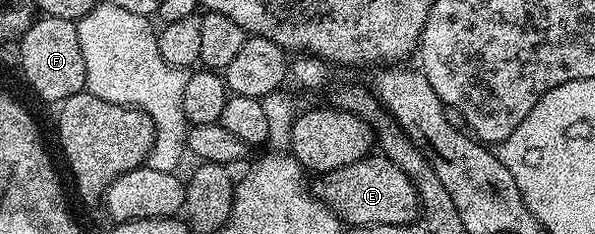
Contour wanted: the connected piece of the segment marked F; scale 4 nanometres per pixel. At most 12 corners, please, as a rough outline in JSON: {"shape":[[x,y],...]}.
{"shape":[[40,16],[19,38],[18,70],[42,101],[85,93],[73,19]]}

